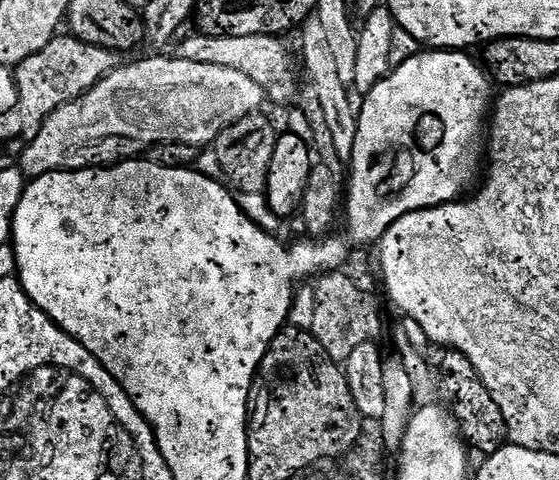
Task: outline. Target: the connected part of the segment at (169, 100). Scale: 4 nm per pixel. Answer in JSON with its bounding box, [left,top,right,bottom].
[19,54,267,178]

